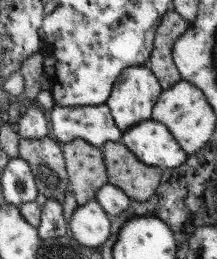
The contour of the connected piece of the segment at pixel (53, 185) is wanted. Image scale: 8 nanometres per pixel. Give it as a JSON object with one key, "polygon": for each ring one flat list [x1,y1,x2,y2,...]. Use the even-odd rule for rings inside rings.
{"polygon":[[50,135,35,140,19,138,19,158,29,162,38,192,62,204,70,185,61,144]]}

